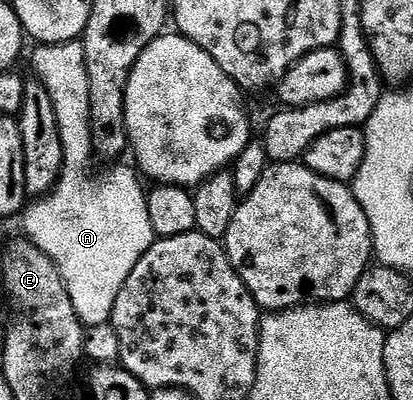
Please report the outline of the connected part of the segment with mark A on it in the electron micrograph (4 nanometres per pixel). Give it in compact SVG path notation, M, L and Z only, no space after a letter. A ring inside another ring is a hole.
M80 42L67 44L45 44L36 48L35 75L46 86L50 98L54 102L54 114L58 118L58 130L62 138L64 151L64 167L61 168L56 189L49 200L40 198L36 204L23 213L23 235L34 241L60 269L66 290L70 294L70 302L74 302L74 310L80 323L88 328L111 321L114 302L118 302L118 294L122 286L130 278L134 266L156 243L158 237L150 222L148 209L148 192L140 185L141 177L135 167L127 168L120 164L109 176L95 180L88 167L92 164L92 148L94 149L94 133L92 130L92 111L90 110L90 78L86 74L86 54Z

